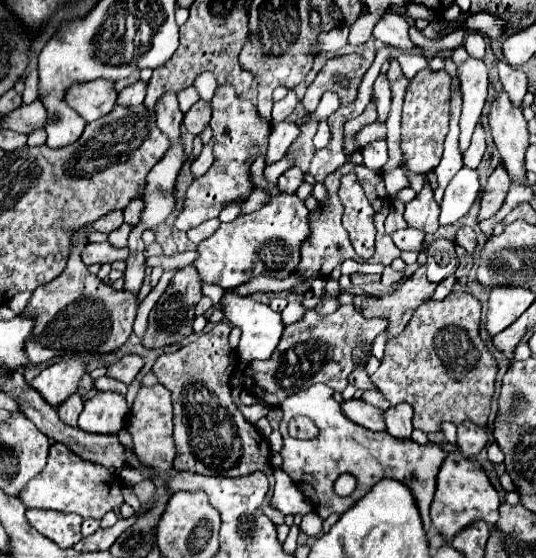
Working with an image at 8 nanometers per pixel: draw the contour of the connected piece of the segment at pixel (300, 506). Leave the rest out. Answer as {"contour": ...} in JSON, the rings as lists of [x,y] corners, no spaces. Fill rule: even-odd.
{"contour":[[[274,469],[276,485],[274,485],[274,495],[270,499],[270,507],[278,509],[282,515],[306,515],[312,511],[310,501],[306,495],[286,477],[282,469]]]}

